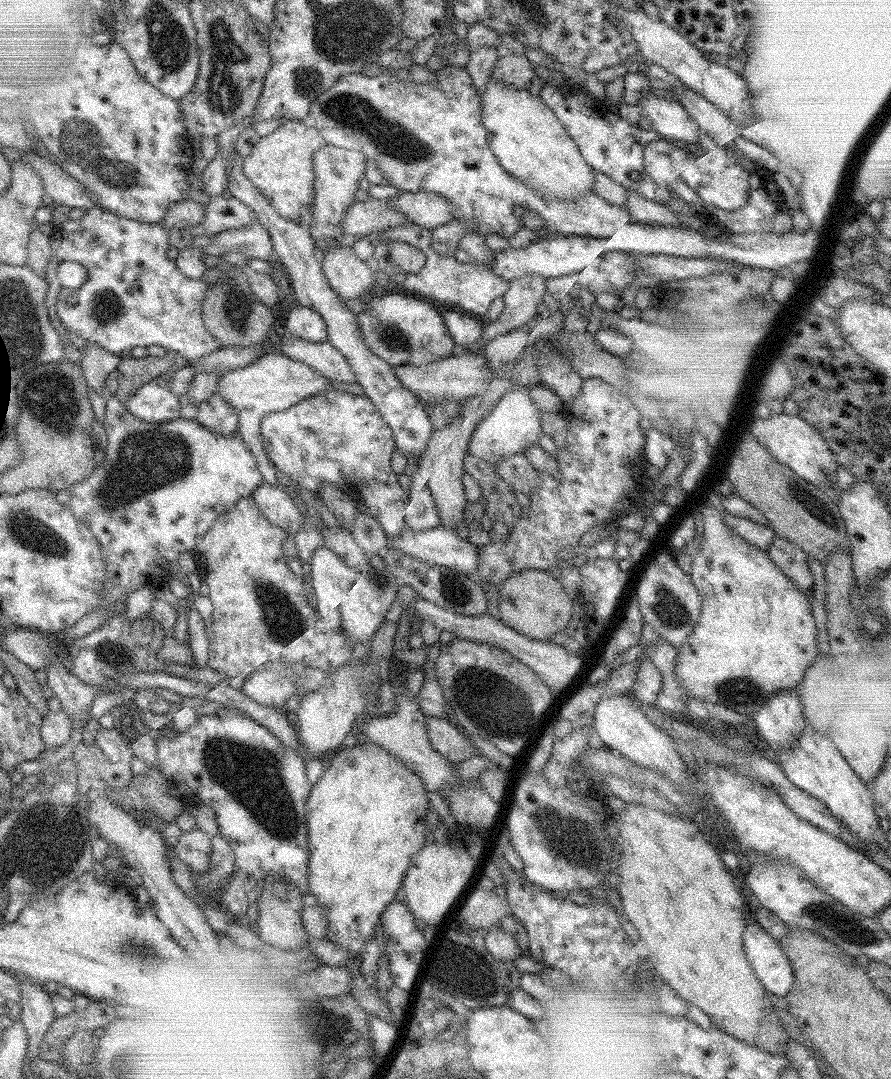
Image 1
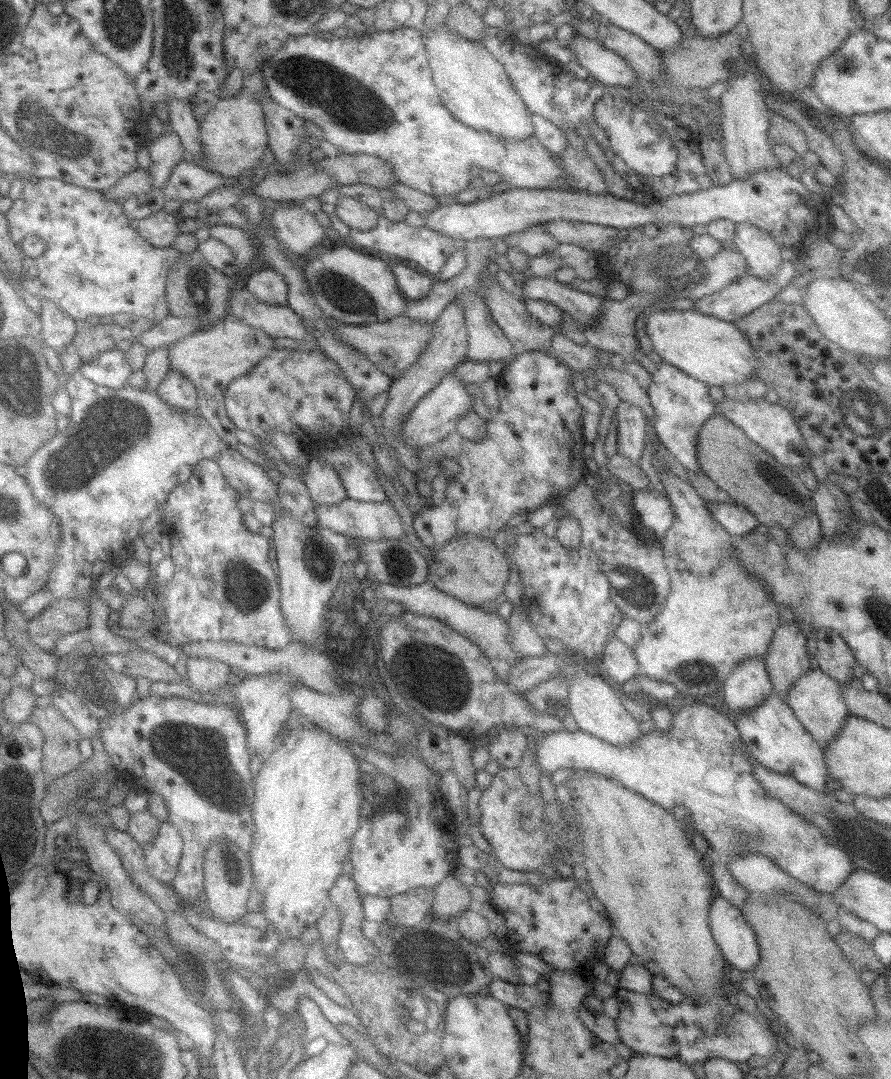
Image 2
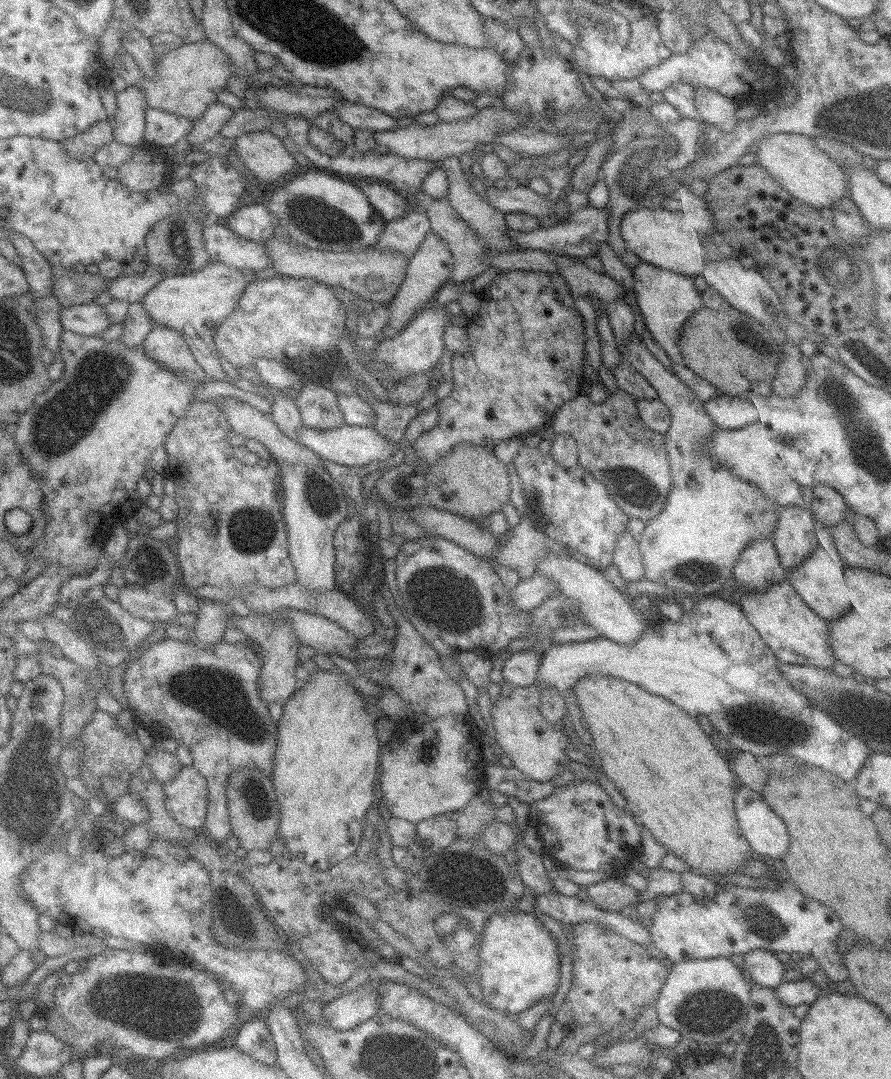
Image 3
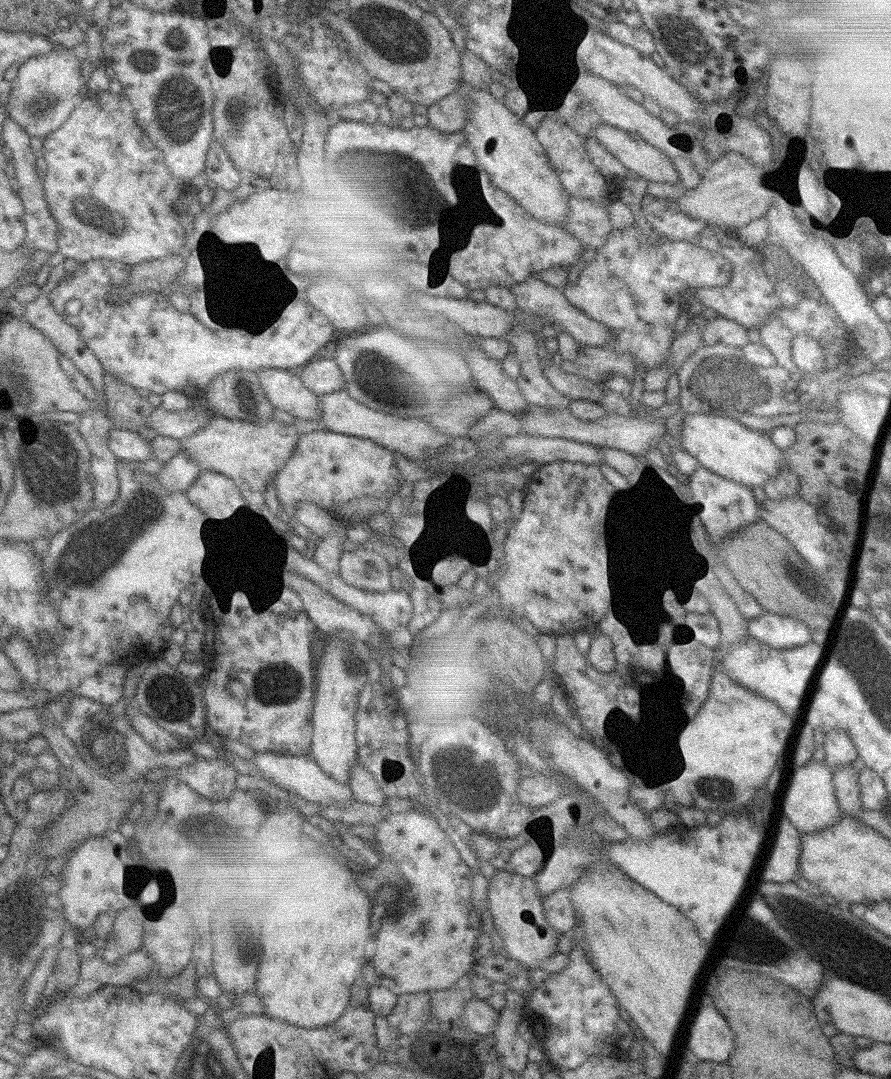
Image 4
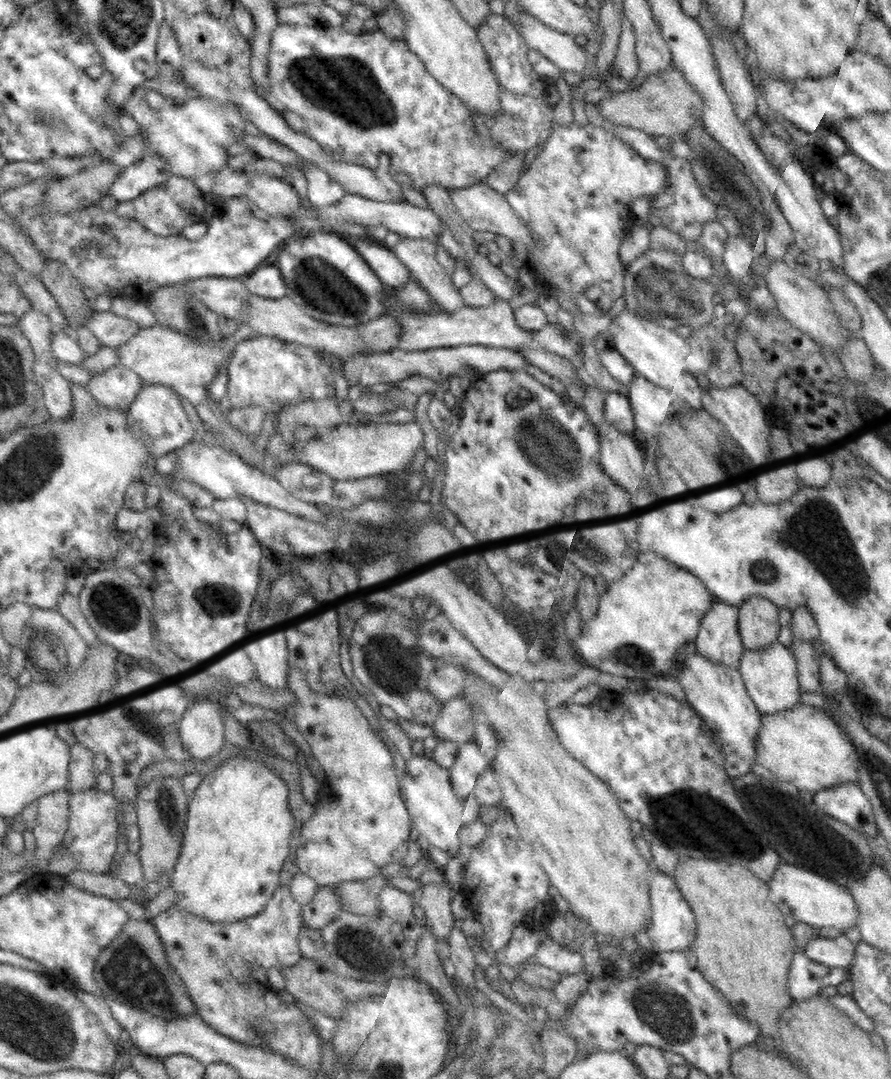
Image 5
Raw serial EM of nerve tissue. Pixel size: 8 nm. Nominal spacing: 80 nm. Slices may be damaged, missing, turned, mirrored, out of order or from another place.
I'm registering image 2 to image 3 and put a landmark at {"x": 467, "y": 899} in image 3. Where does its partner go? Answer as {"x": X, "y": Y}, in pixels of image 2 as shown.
{"x": 431, "y": 980}

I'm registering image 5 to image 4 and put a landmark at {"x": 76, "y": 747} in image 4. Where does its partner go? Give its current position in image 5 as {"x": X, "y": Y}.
{"x": 18, "y": 656}

